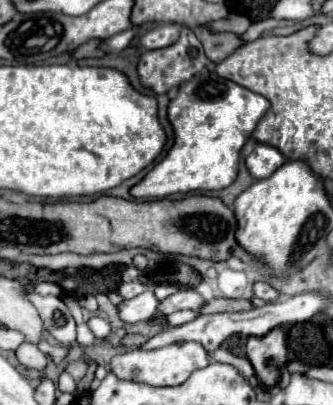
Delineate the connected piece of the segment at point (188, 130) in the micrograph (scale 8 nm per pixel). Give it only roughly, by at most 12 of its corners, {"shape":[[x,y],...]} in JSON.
{"shape":[[213,71],[179,87],[175,143],[133,197],[225,189],[269,101]]}

